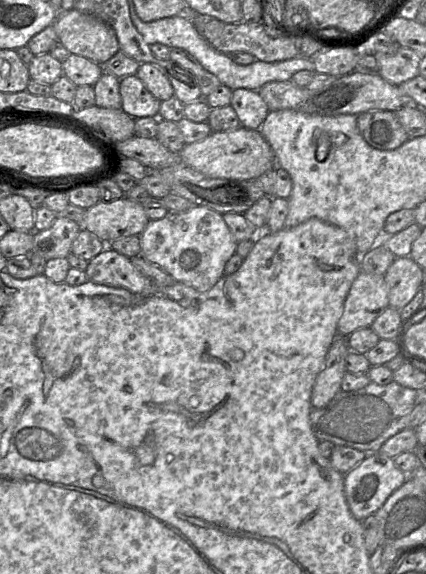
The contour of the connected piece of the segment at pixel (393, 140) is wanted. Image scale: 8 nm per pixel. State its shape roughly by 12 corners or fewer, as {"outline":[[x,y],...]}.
{"outline":[[395,111],[359,114],[366,142],[394,150],[409,139]]}

